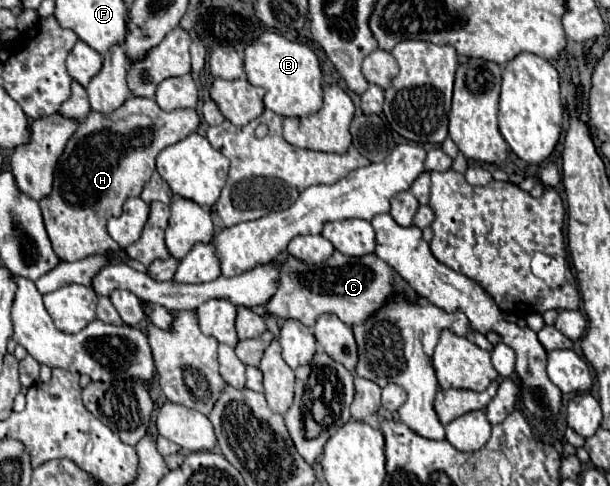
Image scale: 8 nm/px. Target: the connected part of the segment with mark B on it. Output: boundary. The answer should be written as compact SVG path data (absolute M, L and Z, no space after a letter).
M267 31L245 49L245 73L251 85L265 89L265 107L281 117L309 117L323 105L323 73L317 55L279 33Z

